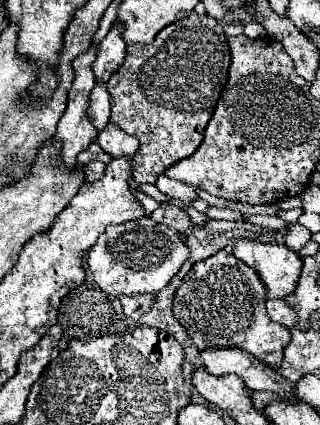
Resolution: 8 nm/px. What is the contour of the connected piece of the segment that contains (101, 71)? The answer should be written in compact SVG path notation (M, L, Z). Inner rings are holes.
M114 25L110 33L104 37L104 41L98 45L96 59L92 63L92 71L96 75L98 85L108 83L110 75L116 73L116 69L122 65L122 59L126 55L126 43L122 39L122 25Z

